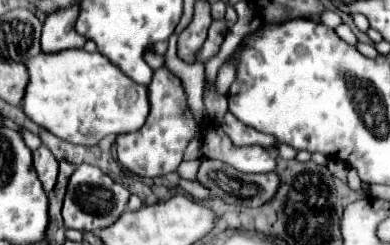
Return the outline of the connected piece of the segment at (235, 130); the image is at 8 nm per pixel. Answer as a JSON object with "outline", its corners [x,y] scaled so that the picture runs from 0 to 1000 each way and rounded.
{"outline":[[[582,465],[577,473],[577,498],[572,498],[572,531],[587,547],[587,563],[597,580],[608,580],[608,596],[623,596],[623,588],[664,588],[664,596],[679,596],[679,604],[700,604],[710,588],[710,571],[690,547],[674,547],[654,522],[638,522],[628,514],[618,490],[608,490],[597,465]]]}

